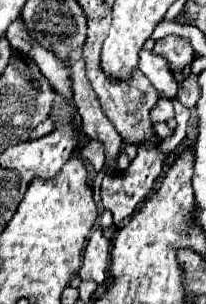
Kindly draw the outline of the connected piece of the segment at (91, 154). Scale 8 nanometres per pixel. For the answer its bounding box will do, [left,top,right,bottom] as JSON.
[77,141,105,173]

